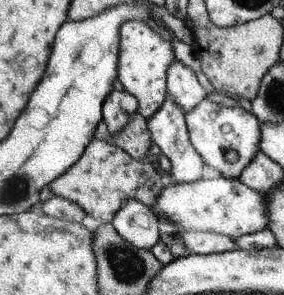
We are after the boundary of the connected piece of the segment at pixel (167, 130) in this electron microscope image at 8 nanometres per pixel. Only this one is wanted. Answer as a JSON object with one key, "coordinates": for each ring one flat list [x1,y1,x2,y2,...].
{"coordinates":[[170,97,162,101,158,110,147,119,148,132,151,140,158,146,161,154,170,162,169,176,172,183,188,183,200,179,203,160,198,156,194,147,190,144,183,110]]}

